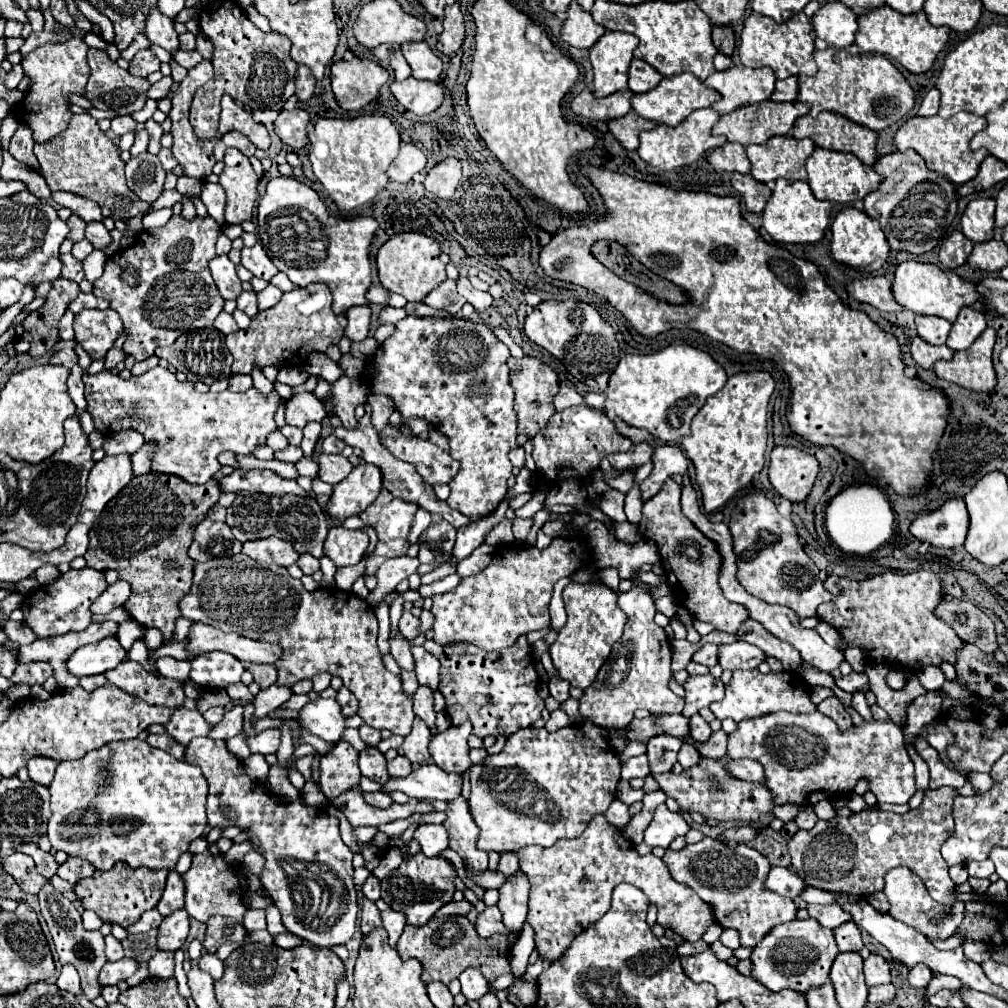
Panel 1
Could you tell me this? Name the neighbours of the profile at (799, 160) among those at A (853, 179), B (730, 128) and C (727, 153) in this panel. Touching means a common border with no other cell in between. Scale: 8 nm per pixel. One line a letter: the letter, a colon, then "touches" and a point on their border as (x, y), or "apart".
A: touches (805, 164)
B: touches (767, 140)
C: touches (748, 158)

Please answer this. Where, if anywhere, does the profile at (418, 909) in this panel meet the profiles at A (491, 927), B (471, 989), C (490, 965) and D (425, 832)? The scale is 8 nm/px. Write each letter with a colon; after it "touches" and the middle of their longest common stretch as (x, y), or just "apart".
A: apart
B: apart
C: touches (420, 925)
D: touches (428, 855)

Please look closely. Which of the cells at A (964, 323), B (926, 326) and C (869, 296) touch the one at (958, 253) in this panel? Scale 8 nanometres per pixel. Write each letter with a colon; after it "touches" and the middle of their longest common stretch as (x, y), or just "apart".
A: apart
B: apart
C: apart

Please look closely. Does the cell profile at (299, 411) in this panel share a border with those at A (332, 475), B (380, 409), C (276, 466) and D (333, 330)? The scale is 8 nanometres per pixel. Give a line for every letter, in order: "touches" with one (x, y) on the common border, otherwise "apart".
A: apart
B: apart
C: apart
D: apart

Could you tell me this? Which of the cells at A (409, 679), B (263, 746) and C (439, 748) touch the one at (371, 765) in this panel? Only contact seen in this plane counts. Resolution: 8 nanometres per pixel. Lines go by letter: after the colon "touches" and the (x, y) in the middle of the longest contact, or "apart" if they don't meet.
A: apart
B: apart
C: apart

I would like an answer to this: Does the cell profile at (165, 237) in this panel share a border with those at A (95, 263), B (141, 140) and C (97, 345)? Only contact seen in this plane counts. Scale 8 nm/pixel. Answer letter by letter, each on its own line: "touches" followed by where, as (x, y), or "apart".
A: touches (102, 271)
B: apart
C: touches (119, 317)

